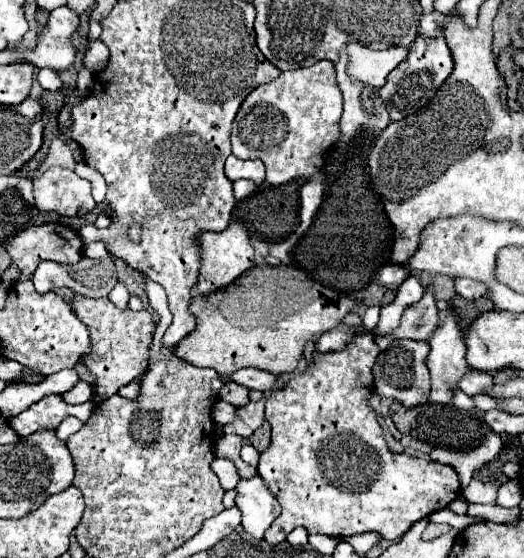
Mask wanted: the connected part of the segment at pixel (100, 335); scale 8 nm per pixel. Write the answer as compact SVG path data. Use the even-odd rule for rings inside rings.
M75 295L71 307L75 315L89 327L93 349L83 357L83 363L97 377L95 393L99 399L105 401L107 397L115 395L121 385L139 379L147 371L149 345L155 333L155 319L149 311L121 311L109 299L85 299L81 295Z

